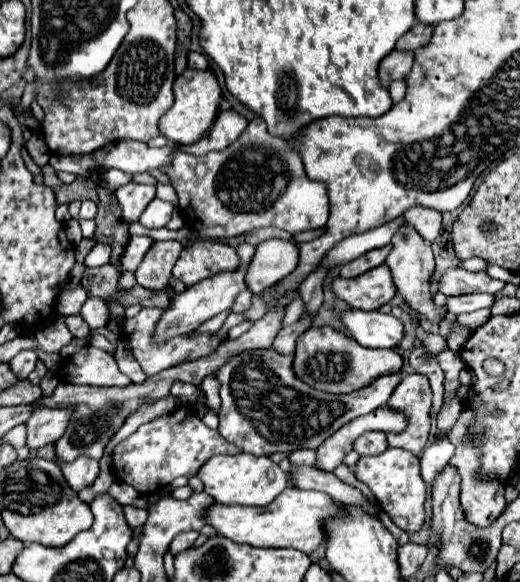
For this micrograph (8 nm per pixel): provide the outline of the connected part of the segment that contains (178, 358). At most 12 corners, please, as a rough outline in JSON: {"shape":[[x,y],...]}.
{"shape":[[164,309],[126,319],[122,337],[148,377],[208,357],[228,335],[154,341]]}

